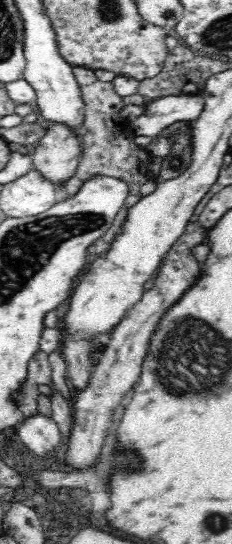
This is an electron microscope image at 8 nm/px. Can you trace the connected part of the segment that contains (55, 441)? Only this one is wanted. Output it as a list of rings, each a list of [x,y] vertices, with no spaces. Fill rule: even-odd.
[[[35,413],[35,417],[27,417],[17,427],[21,441],[35,456],[45,459],[63,442],[61,431],[52,417]]]

